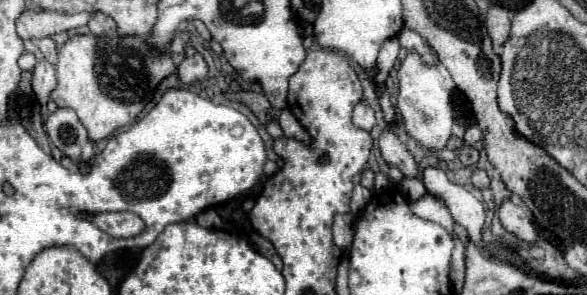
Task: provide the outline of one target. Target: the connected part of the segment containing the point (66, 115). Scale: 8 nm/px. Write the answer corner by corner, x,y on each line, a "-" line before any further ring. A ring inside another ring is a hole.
58,108
54,114
46,118
44,128
52,144
74,162
88,162
94,156
94,148
92,142
88,140
88,132
78,120
74,110

